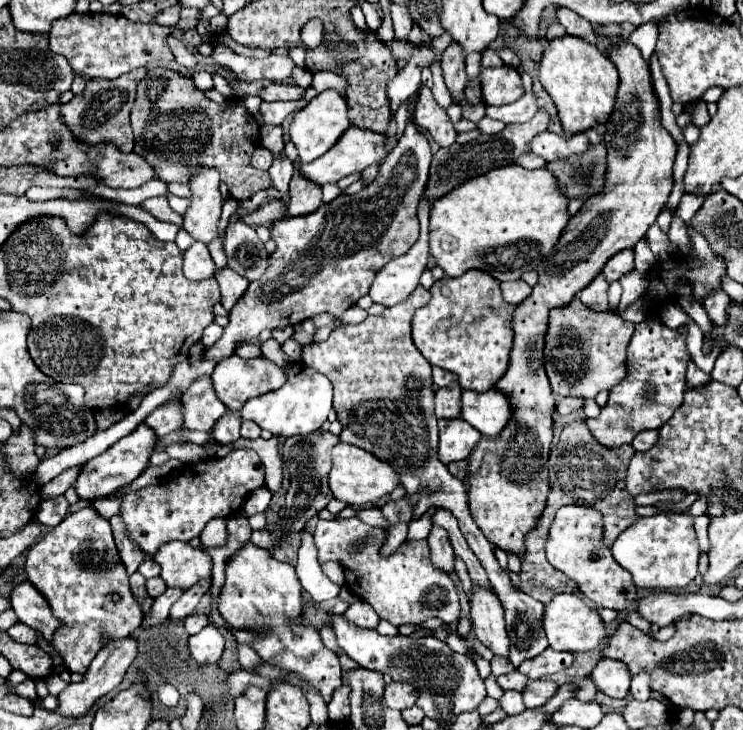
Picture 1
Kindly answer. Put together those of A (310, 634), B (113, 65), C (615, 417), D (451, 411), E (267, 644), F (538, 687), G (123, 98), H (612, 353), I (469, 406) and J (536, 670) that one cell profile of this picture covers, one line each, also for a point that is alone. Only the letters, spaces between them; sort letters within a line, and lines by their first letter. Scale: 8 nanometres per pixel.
A E
B
C
D
F
G
H
I
J

